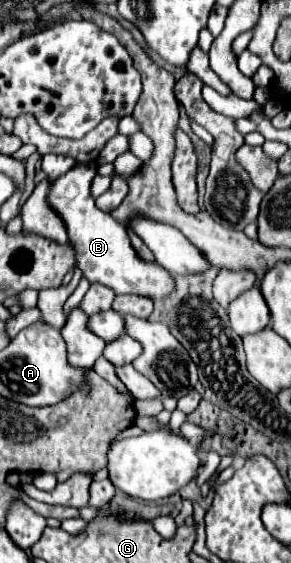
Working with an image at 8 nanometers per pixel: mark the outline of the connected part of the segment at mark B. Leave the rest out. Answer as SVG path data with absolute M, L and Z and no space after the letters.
M78 163L70 173L52 181L50 205L60 213L68 227L68 237L78 249L76 265L82 269L90 283L102 283L116 291L116 295L142 295L150 299L162 299L174 291L174 277L156 261L144 261L132 247L126 229L118 225L108 213L100 211L90 193L90 183L96 175L96 163Z

